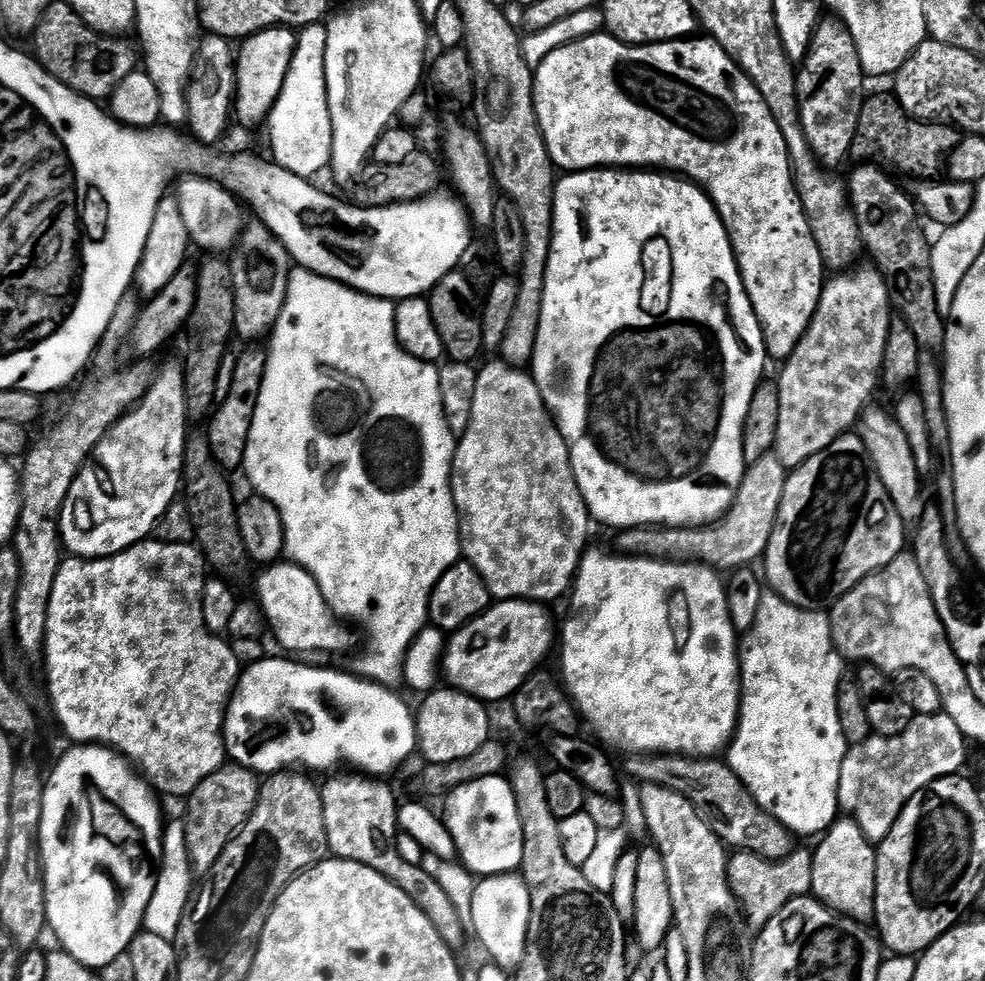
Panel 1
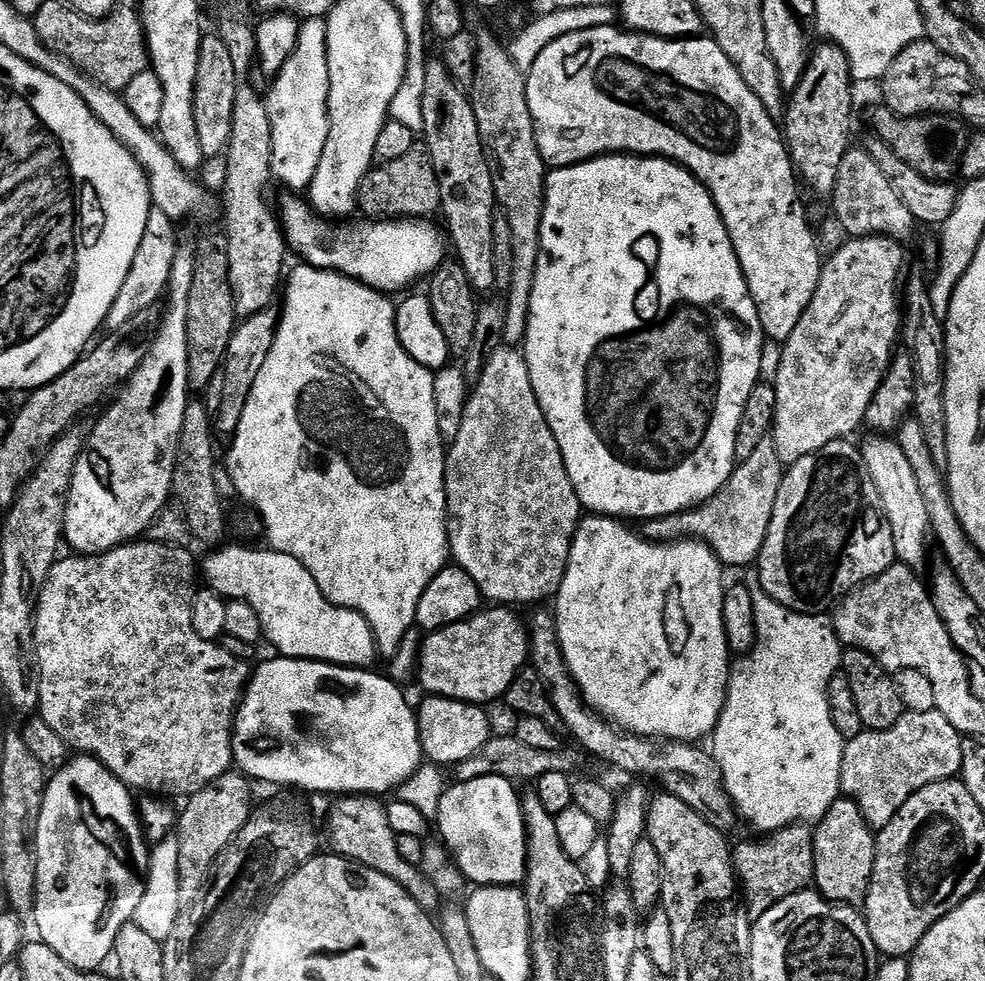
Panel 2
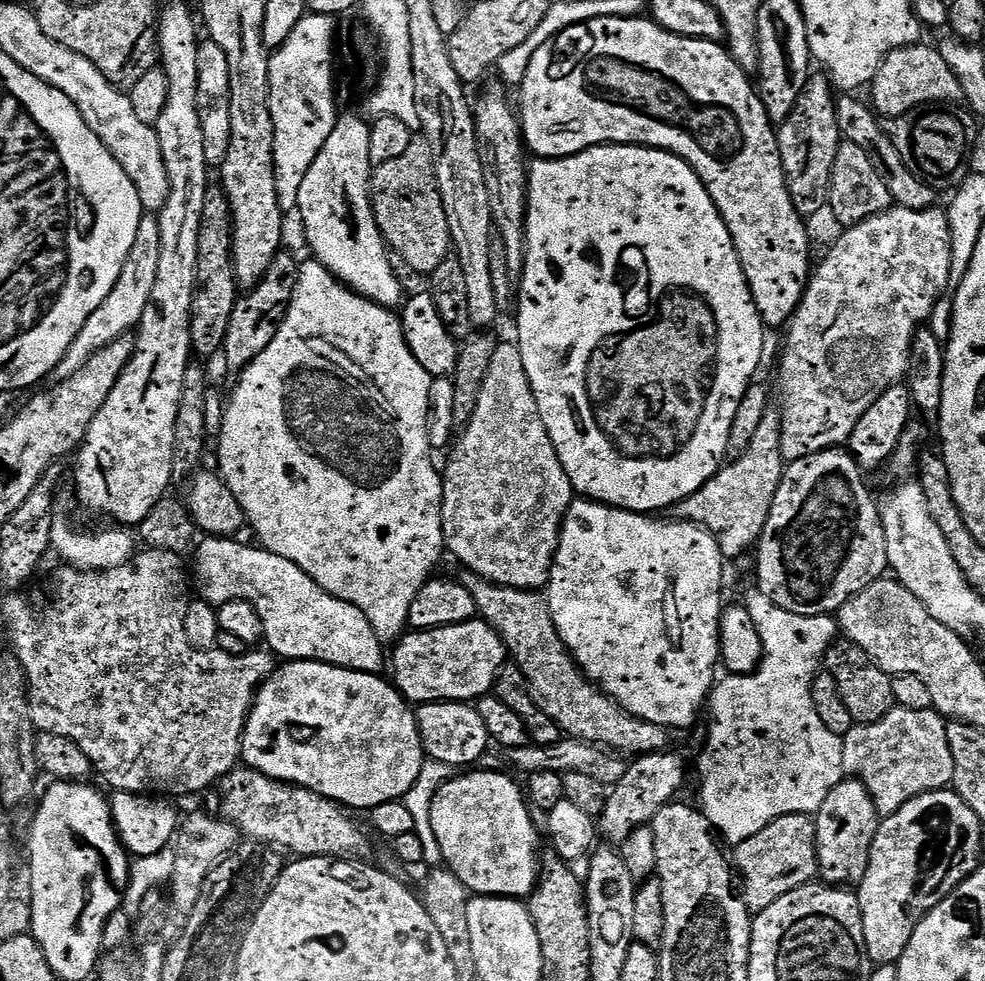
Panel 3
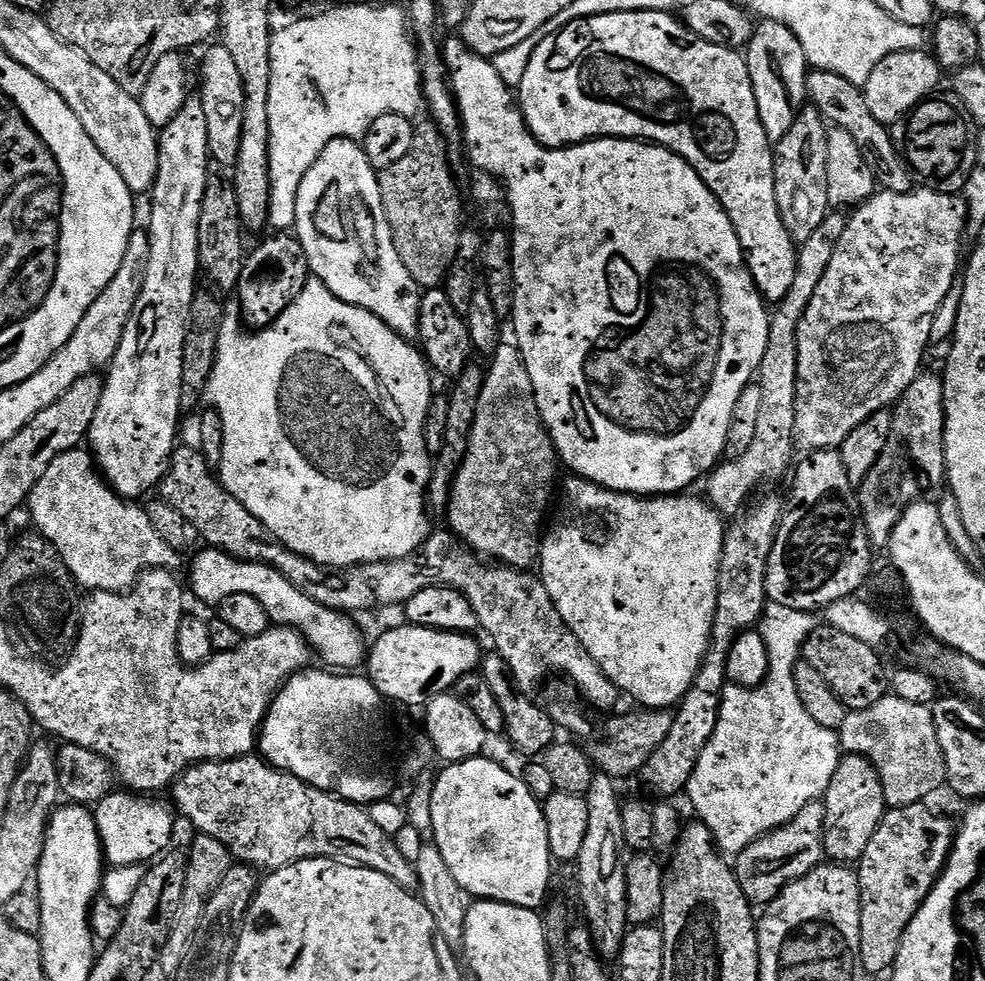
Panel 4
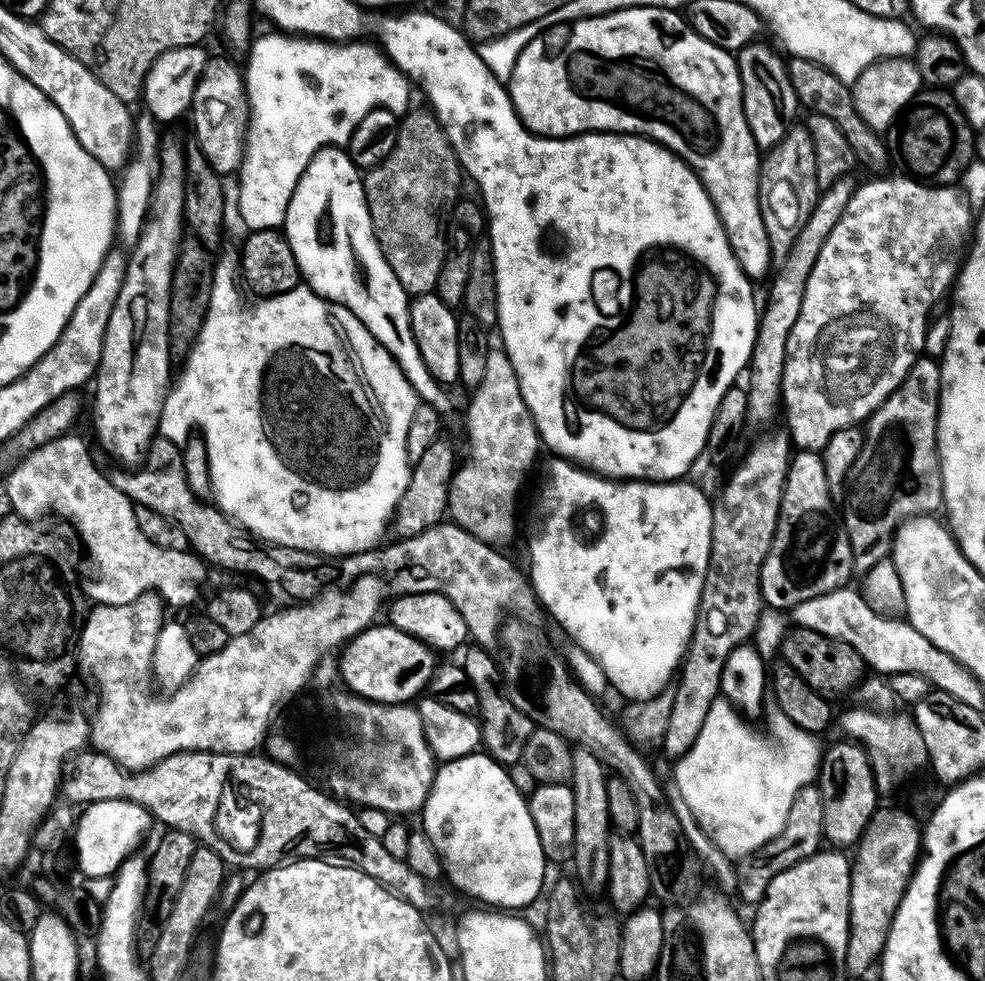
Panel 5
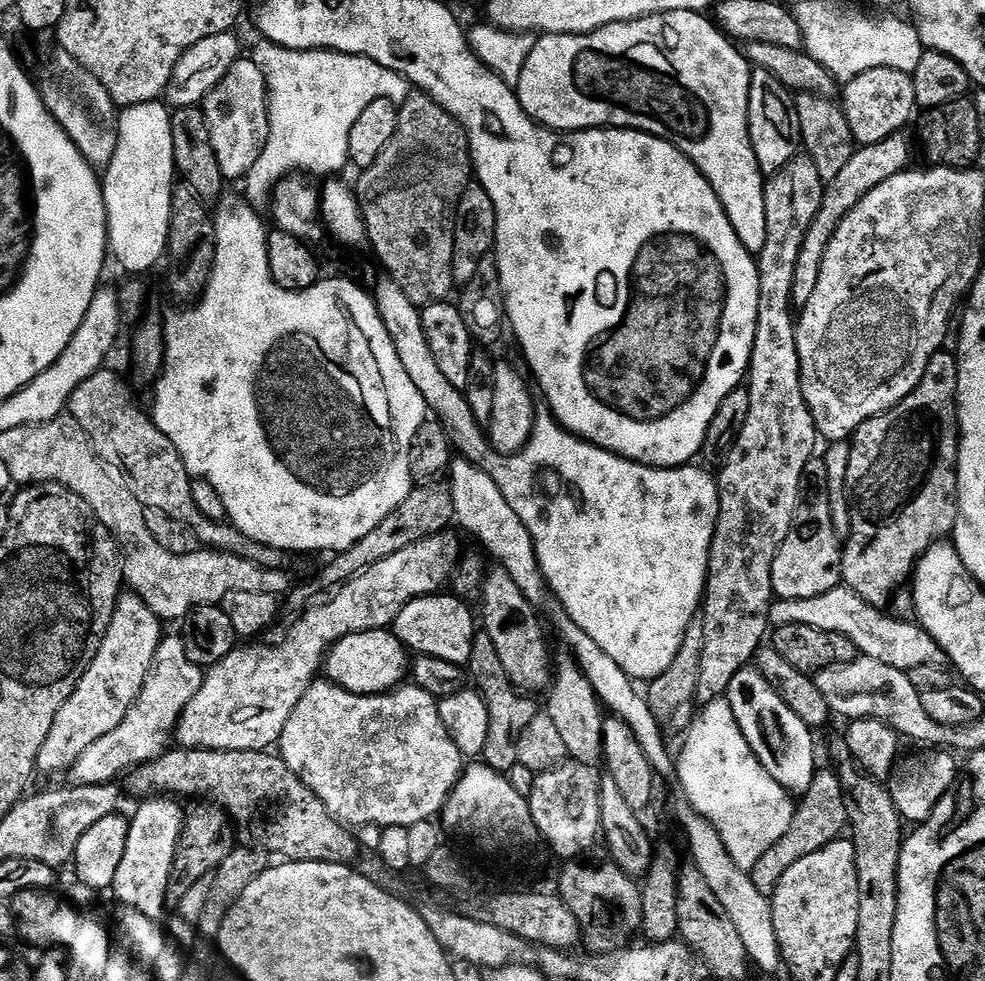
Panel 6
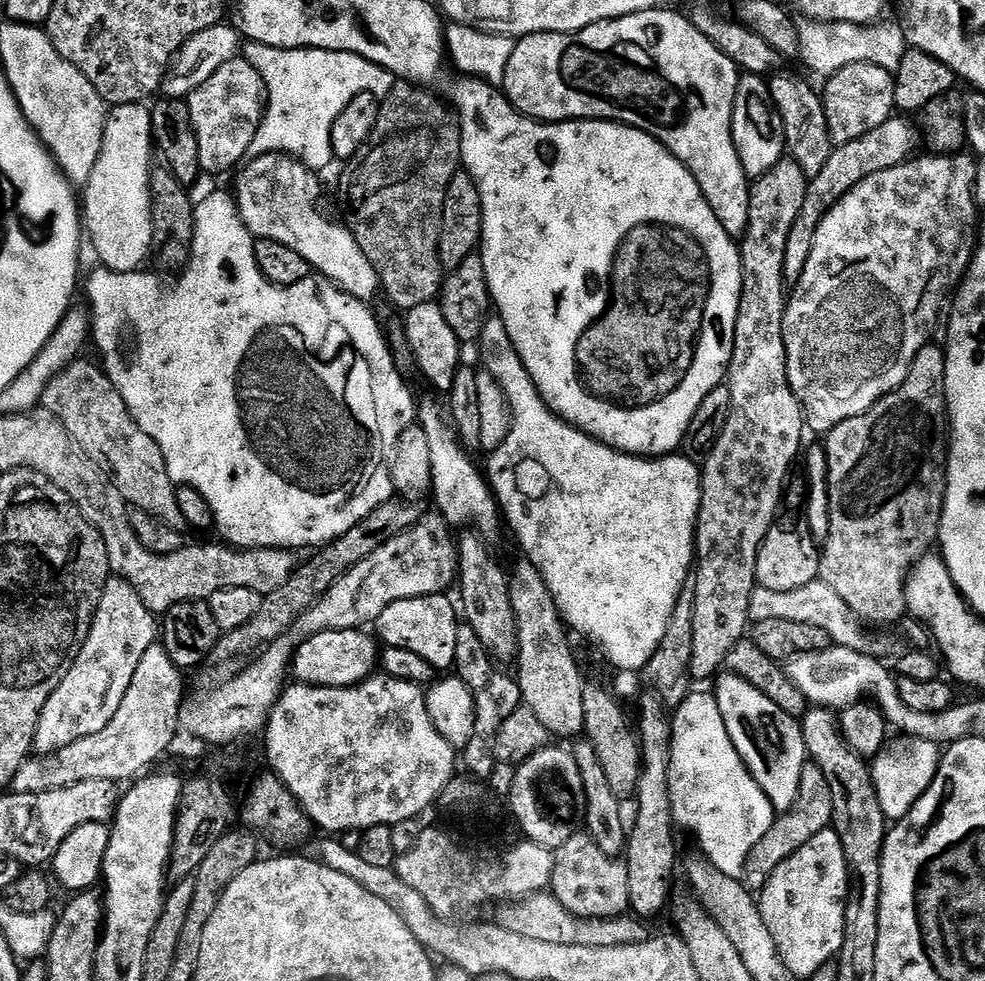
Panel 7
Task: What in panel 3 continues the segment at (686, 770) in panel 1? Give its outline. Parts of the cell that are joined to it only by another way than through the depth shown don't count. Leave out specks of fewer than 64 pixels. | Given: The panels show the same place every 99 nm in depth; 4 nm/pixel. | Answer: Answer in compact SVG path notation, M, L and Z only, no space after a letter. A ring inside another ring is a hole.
M469 570L461 573L459 582L470 590L477 613L504 637L511 659L516 659L517 666L524 671L535 707L541 708L548 715L545 717L557 724L564 734L573 740L601 745L617 754L629 752L632 758L663 752L669 747L669 729L633 716L585 676L558 632L547 599L539 591L491 584Z

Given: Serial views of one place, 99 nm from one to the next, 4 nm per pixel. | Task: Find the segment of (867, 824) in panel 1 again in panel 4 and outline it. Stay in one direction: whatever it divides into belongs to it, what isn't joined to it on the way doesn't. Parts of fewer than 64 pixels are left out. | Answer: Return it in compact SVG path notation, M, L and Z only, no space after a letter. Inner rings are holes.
M895 694L884 697L873 707L864 711L849 711L846 720L838 729L841 749L854 756L864 756L874 766L882 782L884 802L888 808L909 808L912 804L925 803L941 787L948 783L946 758L942 754L942 742L938 740L936 718L930 706L919 706L905 699L898 699Z

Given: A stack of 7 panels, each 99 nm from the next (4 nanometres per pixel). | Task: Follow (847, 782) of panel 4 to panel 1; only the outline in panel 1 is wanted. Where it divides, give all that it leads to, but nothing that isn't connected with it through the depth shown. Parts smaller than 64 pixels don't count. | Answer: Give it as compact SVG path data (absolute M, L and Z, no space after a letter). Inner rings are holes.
M851 818L837 819L836 823L819 837L820 845L812 852L811 895L820 903L832 909L833 913L847 916L857 922L864 922L873 915L876 903L876 854L873 841L862 834L862 830Z

